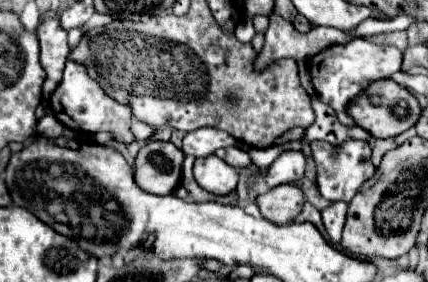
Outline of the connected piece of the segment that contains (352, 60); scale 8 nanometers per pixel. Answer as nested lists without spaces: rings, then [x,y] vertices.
[[[355,38],[349,44],[335,44],[317,56],[309,60],[309,72],[311,72],[311,82],[315,88],[315,94],[319,96],[321,102],[329,104],[339,122],[347,128],[355,126],[355,122],[349,118],[347,106],[355,100],[359,92],[363,92],[371,82],[389,78],[401,68],[403,62],[403,52],[395,46],[383,46],[383,44],[373,44],[365,38]]]

